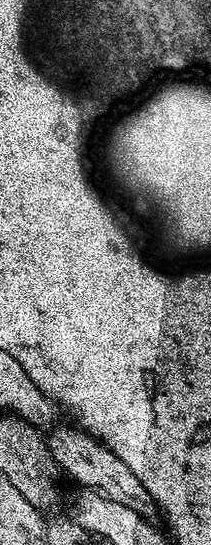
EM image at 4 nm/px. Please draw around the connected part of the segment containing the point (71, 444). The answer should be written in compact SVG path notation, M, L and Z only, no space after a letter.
M83 429L74 430L55 431L51 436L49 434L46 436L47 452L55 460L56 468L63 470L64 467L77 482L81 483L79 485L82 488L99 491L117 505L127 505L129 509L146 517L154 516L157 511L156 505L149 497L145 485L137 481L133 469L129 469L129 465L125 465L125 461L121 461L117 453L110 451L94 435Z

